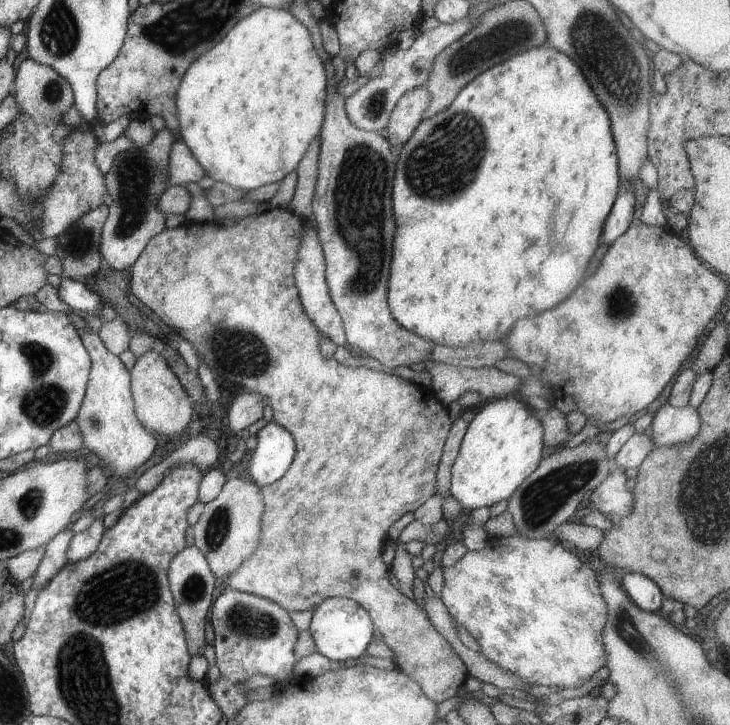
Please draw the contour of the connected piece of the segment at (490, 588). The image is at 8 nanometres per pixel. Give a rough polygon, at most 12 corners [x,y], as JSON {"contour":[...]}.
{"contour":[[491,538],[440,600],[528,684],[603,666],[598,574],[560,540]]}

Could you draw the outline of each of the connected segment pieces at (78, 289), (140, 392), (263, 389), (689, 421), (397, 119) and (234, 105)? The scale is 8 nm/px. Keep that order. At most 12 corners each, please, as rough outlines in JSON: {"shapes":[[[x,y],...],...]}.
{"shapes":[[[61,277],[59,297],[74,310],[99,315],[100,296],[85,282]],[[156,351],[137,357],[131,391],[138,420],[180,434],[192,399]],[[289,208],[164,229],[133,300],[297,451],[227,585],[344,597],[435,703],[469,672],[390,581],[437,491],[429,387],[320,350]],[[667,402],[651,425],[656,448],[691,441],[701,420],[689,404]],[[425,85],[405,92],[388,121],[396,151],[424,120],[431,94]],[[262,7],[185,72],[182,139],[217,182],[296,170],[327,72]]]}

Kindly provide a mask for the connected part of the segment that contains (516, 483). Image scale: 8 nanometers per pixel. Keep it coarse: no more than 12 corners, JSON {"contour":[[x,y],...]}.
{"contour":[[521,396],[470,423],[451,495],[474,510],[538,468],[544,427]]}

